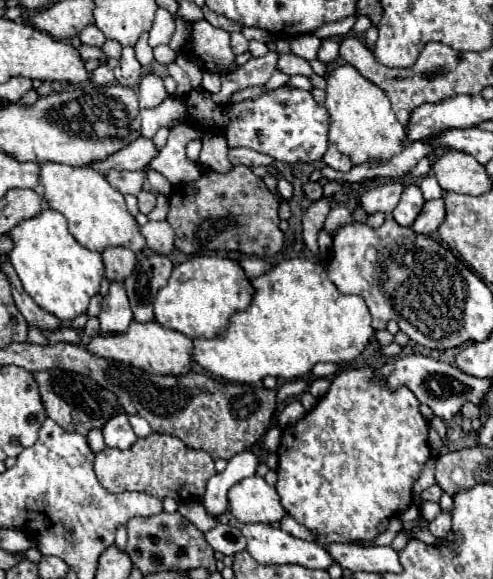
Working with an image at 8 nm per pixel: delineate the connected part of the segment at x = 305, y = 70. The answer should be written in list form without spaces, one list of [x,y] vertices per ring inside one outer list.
[[[278,39],[278,69],[288,73],[288,75],[312,75],[310,61],[294,55],[290,51],[290,41],[288,39]]]

